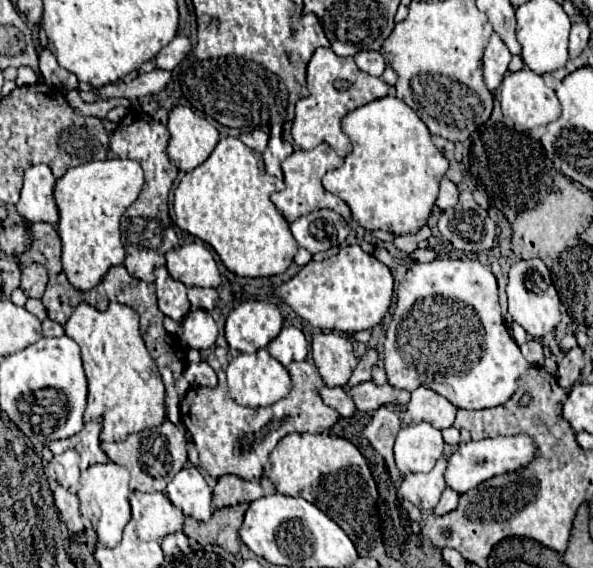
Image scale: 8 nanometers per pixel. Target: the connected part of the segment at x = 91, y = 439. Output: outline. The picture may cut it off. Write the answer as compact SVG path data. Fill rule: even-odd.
M102 416L90 423L84 425L84 429L72 437L66 439L58 439L58 441L50 441L48 449L58 455L66 449L76 449L82 457L82 461L86 461L88 465L104 464L108 461L106 453L100 451L100 432L102 429Z

